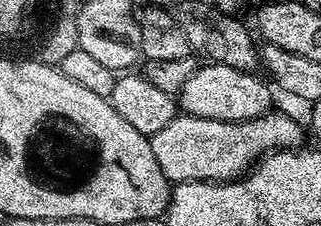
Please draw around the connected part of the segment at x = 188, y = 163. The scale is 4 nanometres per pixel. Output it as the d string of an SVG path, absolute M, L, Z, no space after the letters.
M268 111L252 121L218 121L177 115L161 131L150 134L153 156L167 180L234 181L260 159L280 149L297 149L304 144L305 129L287 113Z

